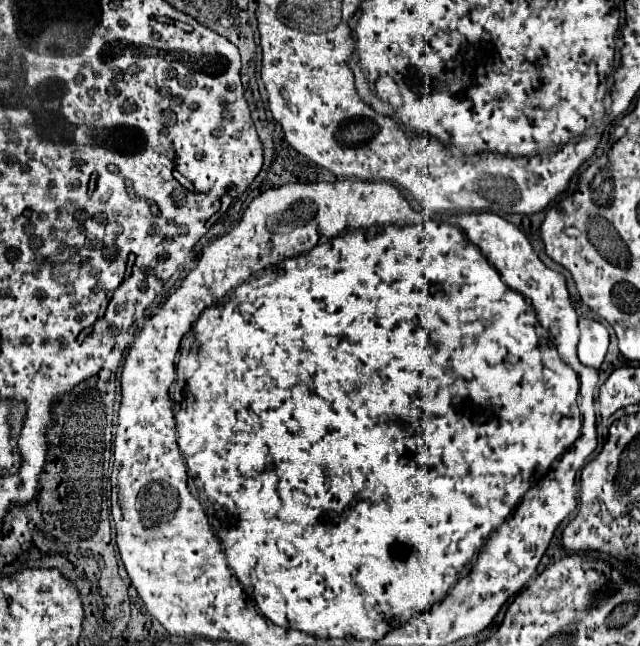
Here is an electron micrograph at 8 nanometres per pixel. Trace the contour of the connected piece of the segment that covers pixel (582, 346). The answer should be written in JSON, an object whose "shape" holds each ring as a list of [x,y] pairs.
{"shape":[[[580,319],[580,343],[578,343],[578,359],[598,369],[604,361],[608,349],[608,331],[600,321],[594,319]]]}

